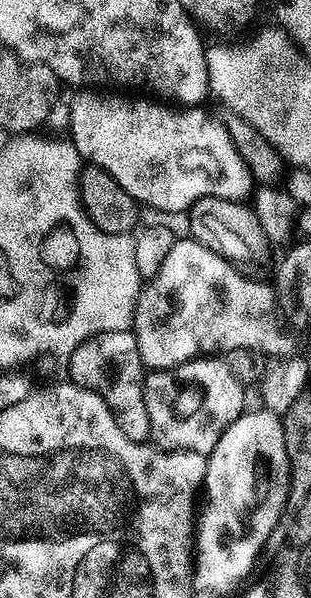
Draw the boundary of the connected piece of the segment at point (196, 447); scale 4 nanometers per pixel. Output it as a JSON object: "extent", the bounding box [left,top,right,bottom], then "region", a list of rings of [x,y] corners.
{"extent":[143,355,245,455],"region":[[[204,355],[176,369],[156,369],[143,378],[143,399],[148,412],[150,440],[164,451],[188,449],[210,455],[217,439],[245,411],[245,387],[229,371],[226,360]]]}

